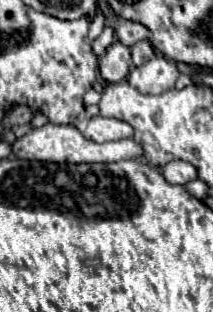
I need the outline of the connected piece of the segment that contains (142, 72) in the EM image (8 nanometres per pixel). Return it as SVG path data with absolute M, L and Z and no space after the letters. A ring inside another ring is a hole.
M162 55L152 57L148 63L140 67L134 67L134 71L130 71L128 75L128 83L132 87L136 87L140 93L150 93L150 95L160 95L172 89L176 79L178 79L176 63Z

